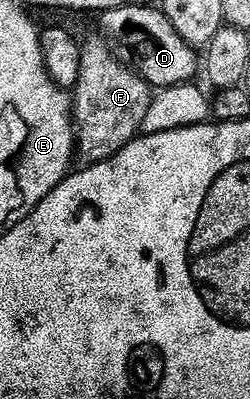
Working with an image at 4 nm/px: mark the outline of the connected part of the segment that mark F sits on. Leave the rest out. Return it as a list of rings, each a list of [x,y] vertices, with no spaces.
[[[95,35],[91,41],[83,40],[81,42],[82,54],[80,55],[80,79],[76,83],[76,87],[72,91],[72,116],[76,126],[76,153],[79,158],[83,157],[83,162],[90,165],[99,165],[101,161],[107,161],[109,157],[115,157],[122,146],[133,141],[135,137],[142,133],[142,124],[144,123],[144,115],[148,115],[148,107],[150,106],[150,98],[152,96],[152,87],[142,77],[138,76],[133,68],[130,69],[122,61],[117,61],[114,58],[115,50],[101,36]]]

